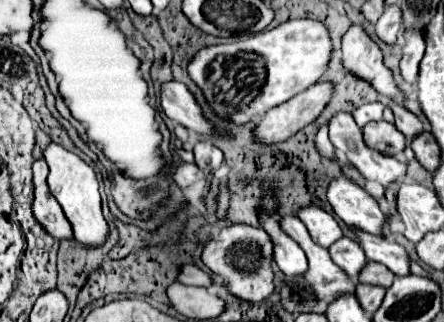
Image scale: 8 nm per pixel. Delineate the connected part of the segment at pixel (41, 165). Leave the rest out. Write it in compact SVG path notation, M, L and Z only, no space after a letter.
M44 159L34 161L32 169L34 169L34 185L48 185L46 183L46 177L48 177L48 165L46 165L46 161Z

